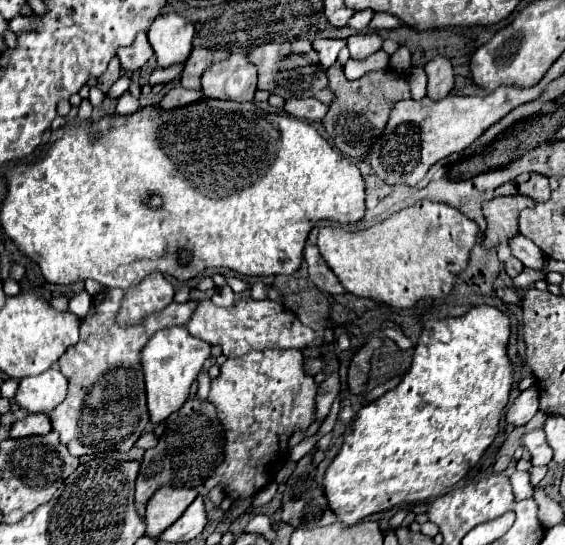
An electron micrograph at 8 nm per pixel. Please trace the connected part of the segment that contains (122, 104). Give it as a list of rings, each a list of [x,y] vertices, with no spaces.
[[[125,92],[119,100],[117,100],[117,114],[133,114],[139,110],[139,100],[133,98],[129,92]]]

